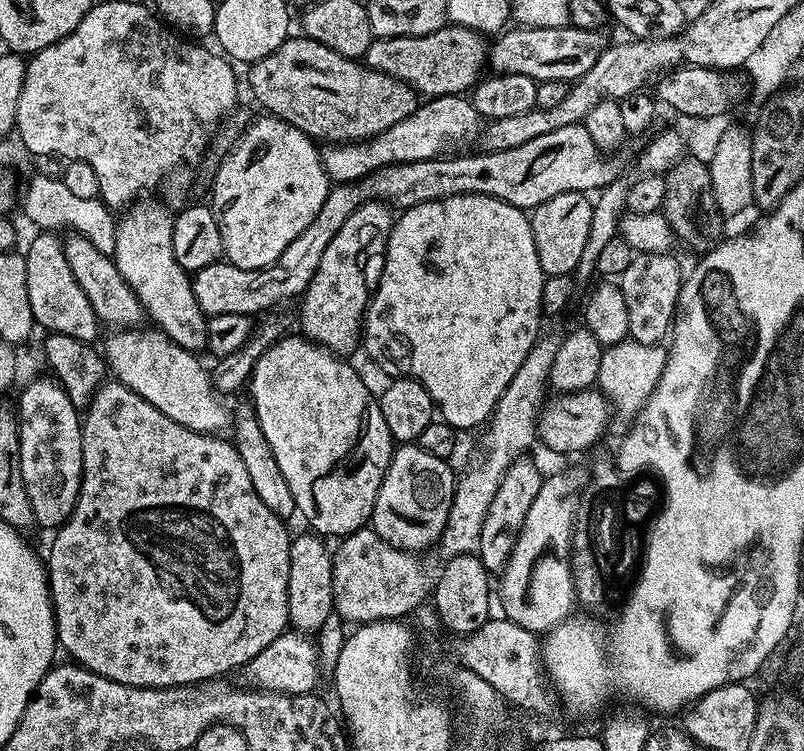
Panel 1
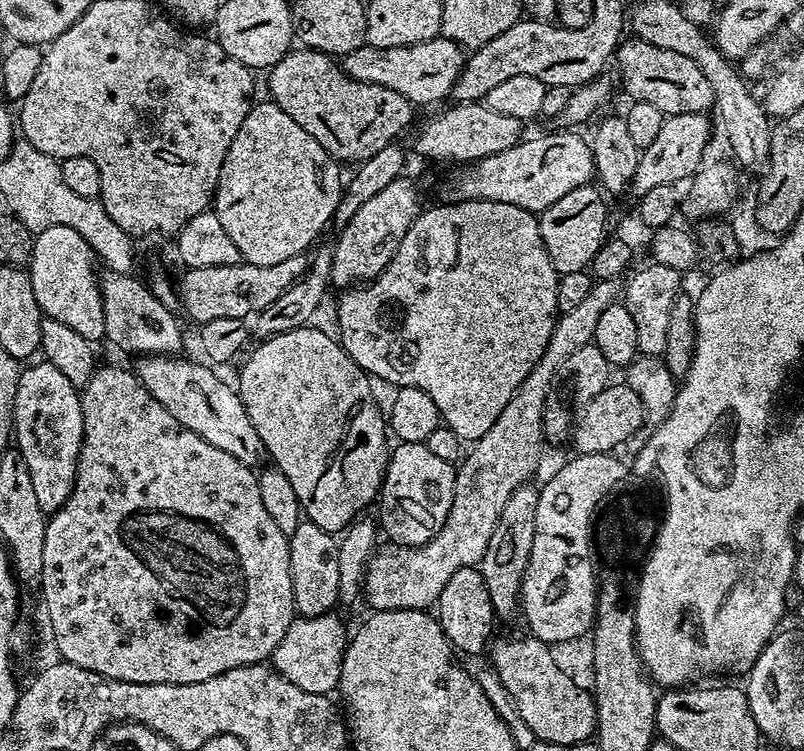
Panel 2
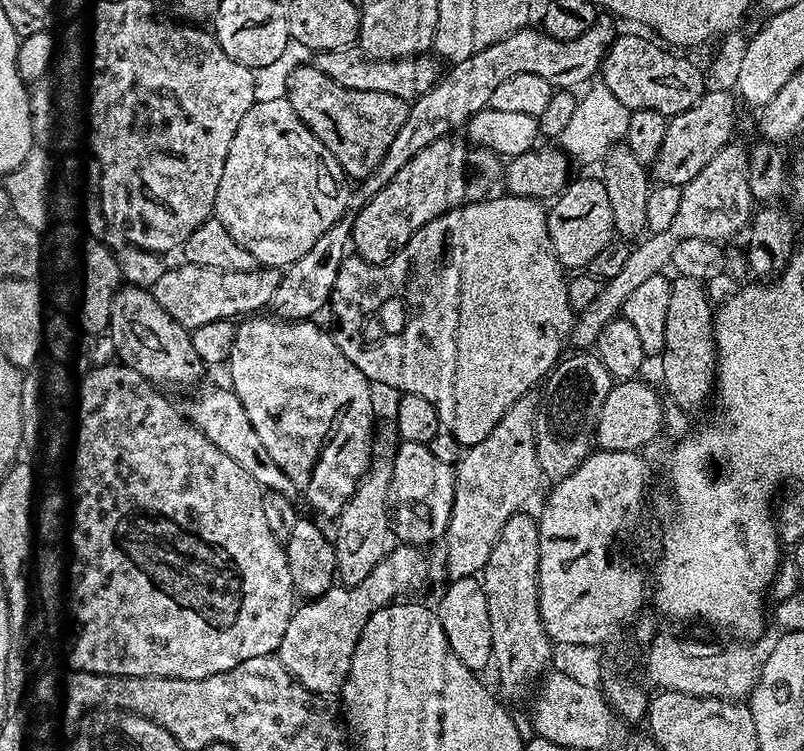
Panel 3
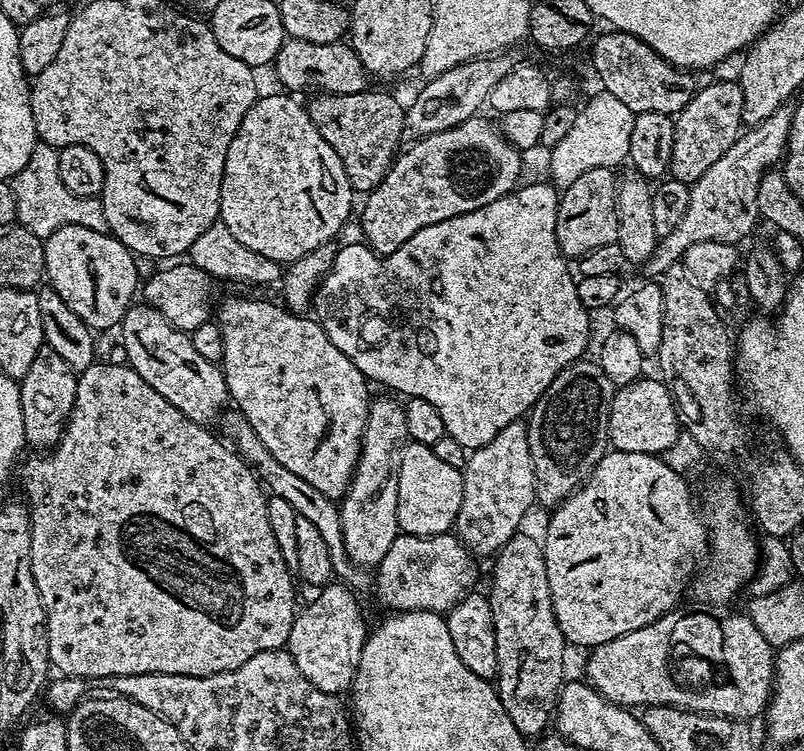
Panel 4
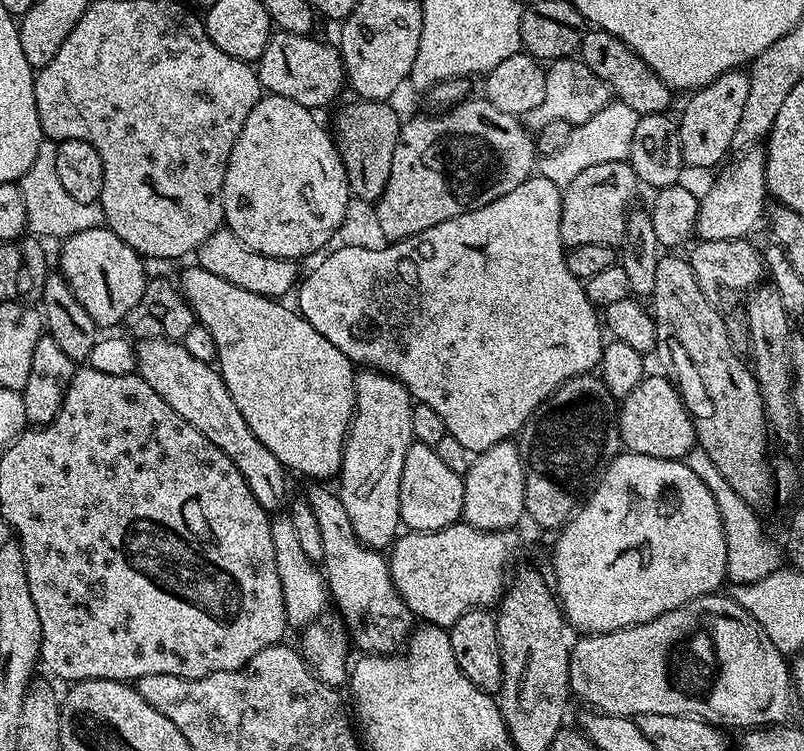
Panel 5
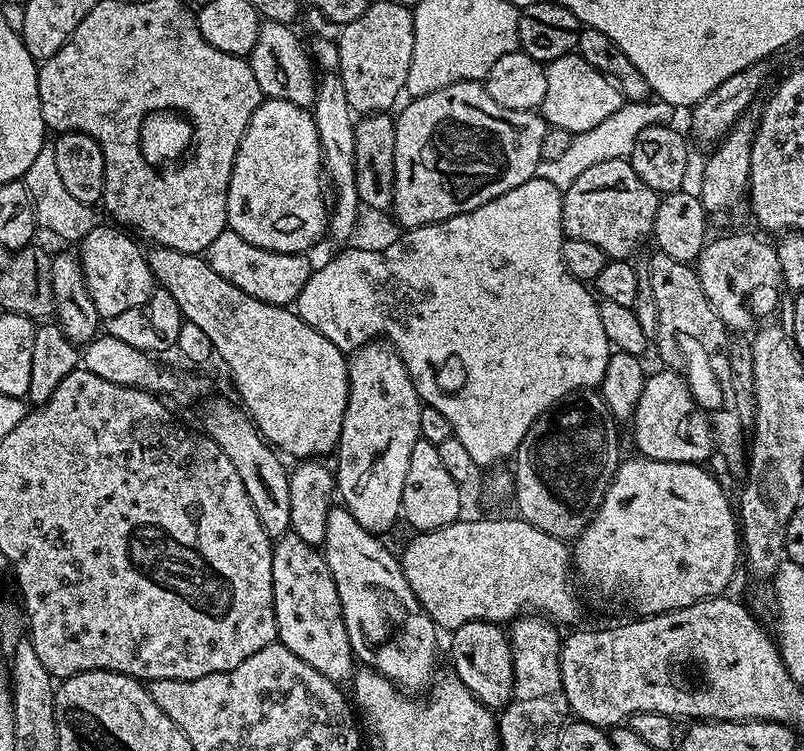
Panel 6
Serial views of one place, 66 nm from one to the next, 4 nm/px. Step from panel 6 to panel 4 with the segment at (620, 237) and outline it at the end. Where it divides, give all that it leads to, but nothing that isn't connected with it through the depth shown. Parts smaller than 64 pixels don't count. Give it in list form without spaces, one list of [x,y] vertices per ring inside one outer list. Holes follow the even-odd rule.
[[[611,168],[586,170],[580,178],[575,179],[573,185],[559,193],[556,233],[558,246],[564,251],[565,257],[579,258],[590,250],[598,250],[598,246],[616,243],[618,238],[617,183],[617,173]]]

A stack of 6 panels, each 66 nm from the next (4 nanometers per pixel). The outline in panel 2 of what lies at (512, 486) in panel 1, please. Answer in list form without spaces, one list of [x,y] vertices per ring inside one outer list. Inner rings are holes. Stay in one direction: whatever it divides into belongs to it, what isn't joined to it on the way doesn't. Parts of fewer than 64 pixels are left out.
[[[532,482],[521,484],[514,494],[510,494],[506,506],[502,506],[498,526],[494,526],[494,534],[490,534],[486,554],[482,554],[478,565],[486,590],[490,590],[492,611],[497,617],[517,615],[518,612],[522,578],[530,562],[530,546],[534,546],[534,518],[540,497],[540,488],[534,485]]]

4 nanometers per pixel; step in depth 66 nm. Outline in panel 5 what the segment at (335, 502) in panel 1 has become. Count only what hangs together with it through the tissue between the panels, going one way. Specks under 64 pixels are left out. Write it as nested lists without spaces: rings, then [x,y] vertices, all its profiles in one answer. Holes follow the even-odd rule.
[[[199,266],[191,267],[181,274],[178,287],[188,301],[188,305],[192,307],[193,317],[207,326],[210,334],[214,334],[214,344],[218,346],[220,377],[226,382],[226,390],[230,390],[230,398],[234,398],[234,406],[238,406],[242,418],[246,418],[246,426],[250,426],[258,442],[262,442],[262,446],[266,446],[266,450],[270,450],[270,454],[274,454],[274,458],[278,458],[278,462],[284,465],[289,473],[301,472],[304,476],[312,476],[308,478],[316,482],[328,482],[331,476],[333,479],[340,471],[344,444],[348,441],[352,415],[356,410],[356,372],[352,361],[346,354],[342,354],[342,350],[338,350],[338,346],[334,346],[334,342],[326,342],[326,338],[322,338],[319,330],[310,326],[310,322],[305,320],[295,307],[287,308],[284,302],[271,296],[250,294],[250,290],[242,290],[242,286],[234,286],[234,282],[226,282],[226,278],[218,278],[218,274],[210,274],[210,270],[202,270]]]

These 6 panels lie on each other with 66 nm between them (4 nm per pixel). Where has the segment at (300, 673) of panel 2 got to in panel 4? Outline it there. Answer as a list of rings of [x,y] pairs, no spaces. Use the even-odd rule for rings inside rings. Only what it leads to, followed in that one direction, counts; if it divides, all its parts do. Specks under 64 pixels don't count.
[[[452,532],[437,536],[398,534],[394,546],[375,569],[376,596],[388,610],[426,610],[446,614],[463,596],[477,587],[476,564],[471,552]],[[332,582],[321,587],[312,604],[299,609],[288,635],[286,651],[294,658],[294,666],[318,686],[333,694],[344,694],[351,689],[356,673],[356,658],[366,639],[364,612],[351,592],[351,587]]]

